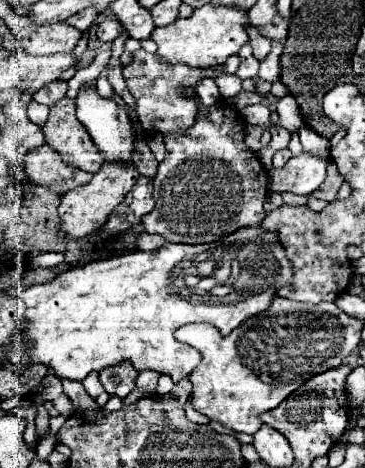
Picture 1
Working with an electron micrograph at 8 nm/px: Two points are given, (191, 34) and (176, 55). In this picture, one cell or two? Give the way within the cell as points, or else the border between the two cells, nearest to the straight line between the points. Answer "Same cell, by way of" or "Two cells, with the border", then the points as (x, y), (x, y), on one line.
Same cell, by way of (190, 48)

